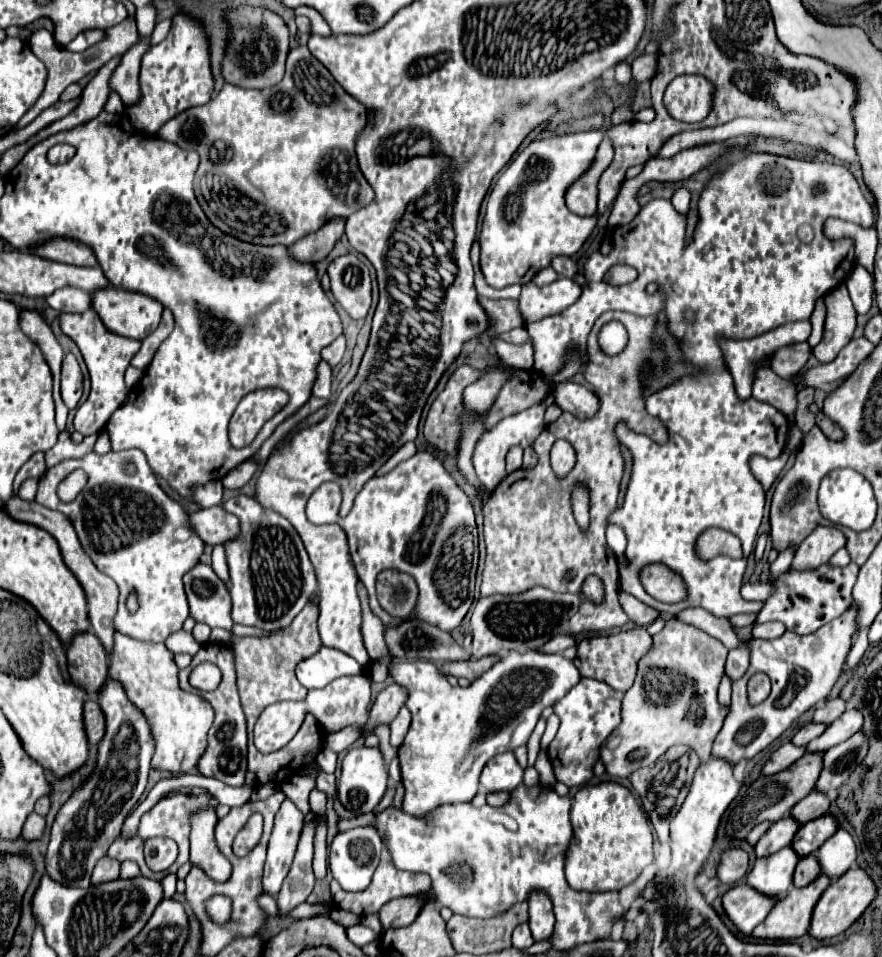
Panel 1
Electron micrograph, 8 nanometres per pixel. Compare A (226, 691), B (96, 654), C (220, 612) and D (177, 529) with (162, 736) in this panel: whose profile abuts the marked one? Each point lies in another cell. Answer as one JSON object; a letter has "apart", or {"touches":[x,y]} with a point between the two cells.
{"A":{"touches":[208,703]},"B":{"touches":[108,666]},"C":"apart","D":{"touches":[139,638]}}

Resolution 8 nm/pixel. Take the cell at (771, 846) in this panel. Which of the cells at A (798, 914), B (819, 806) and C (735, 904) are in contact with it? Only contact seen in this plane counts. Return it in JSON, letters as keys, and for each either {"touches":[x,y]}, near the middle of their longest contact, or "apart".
{"A":"apart","B":{"touches":[795,820]},"C":"apart"}

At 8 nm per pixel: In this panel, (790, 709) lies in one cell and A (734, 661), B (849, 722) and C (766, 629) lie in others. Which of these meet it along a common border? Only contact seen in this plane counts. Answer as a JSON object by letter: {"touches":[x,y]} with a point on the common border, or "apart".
{"A":{"touches":[749,662]},"B":"apart","C":{"touches":[769,639]}}

